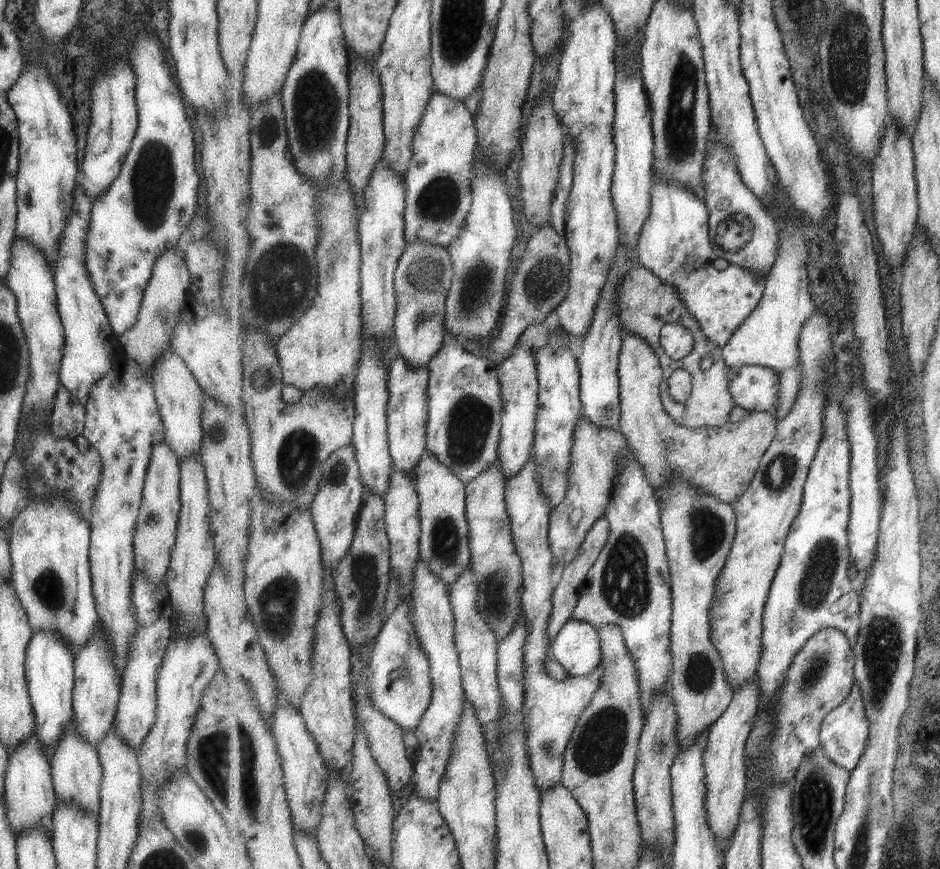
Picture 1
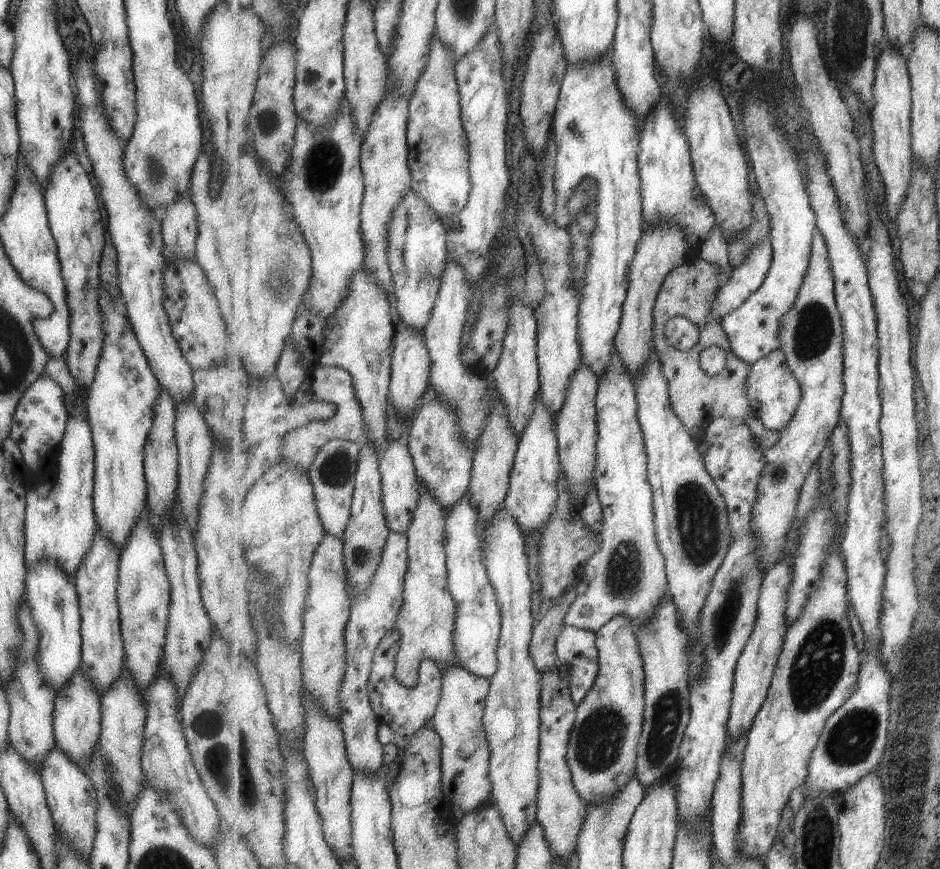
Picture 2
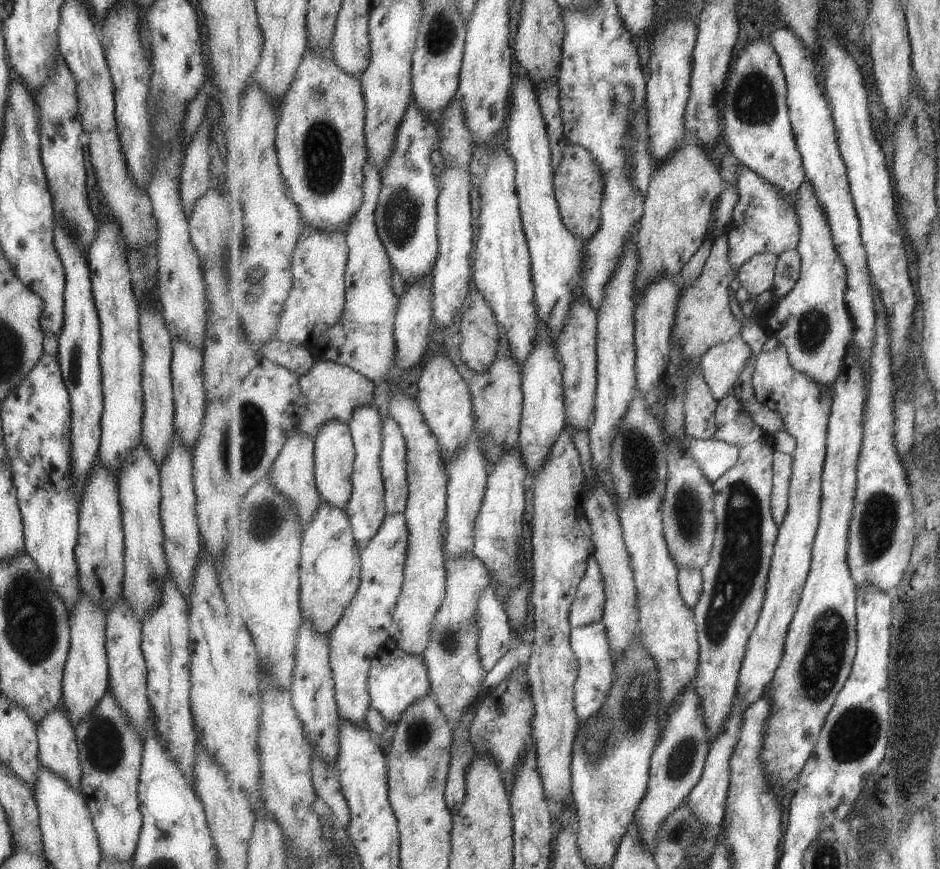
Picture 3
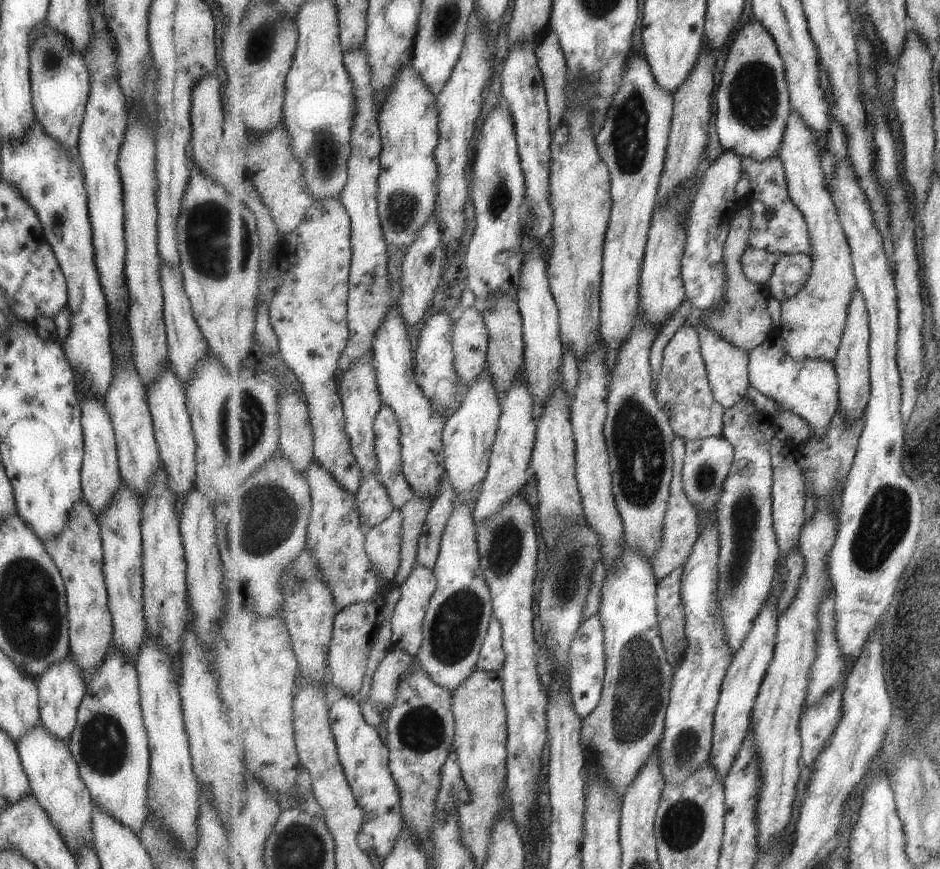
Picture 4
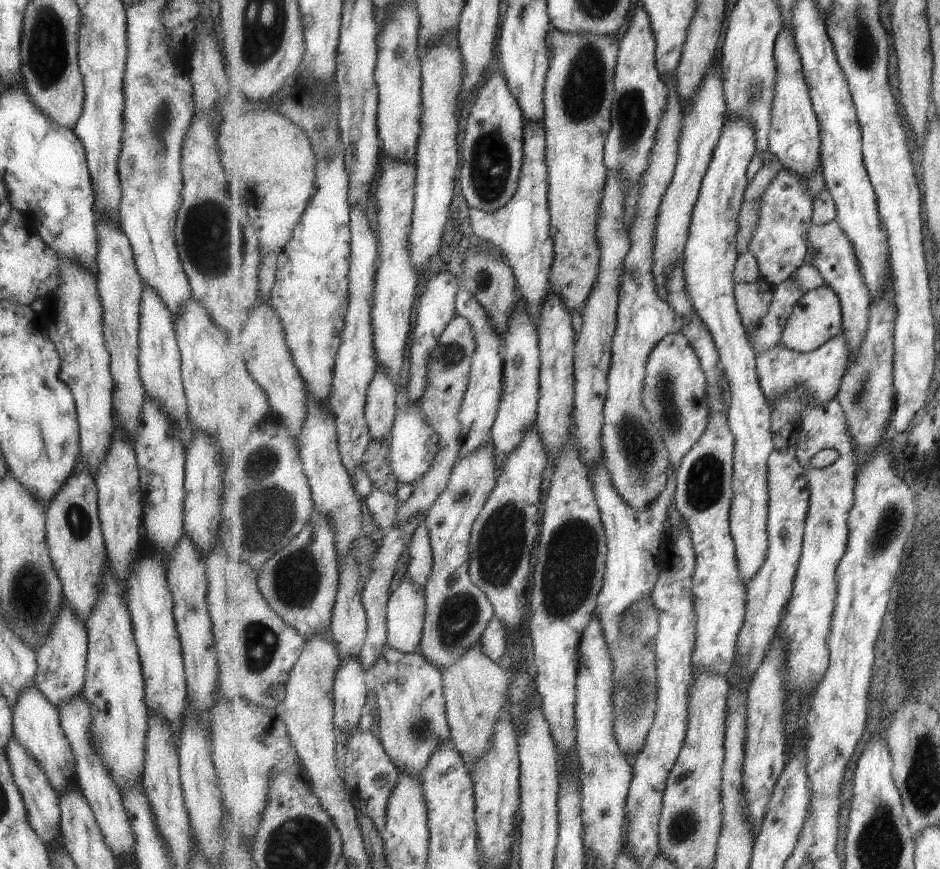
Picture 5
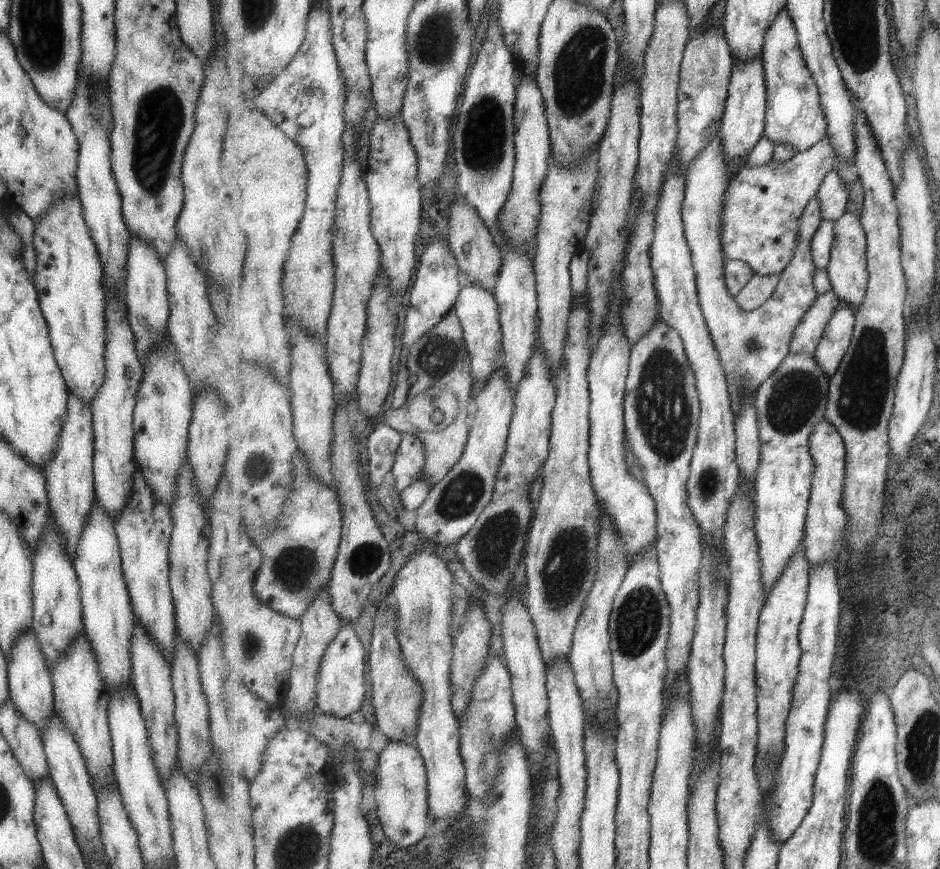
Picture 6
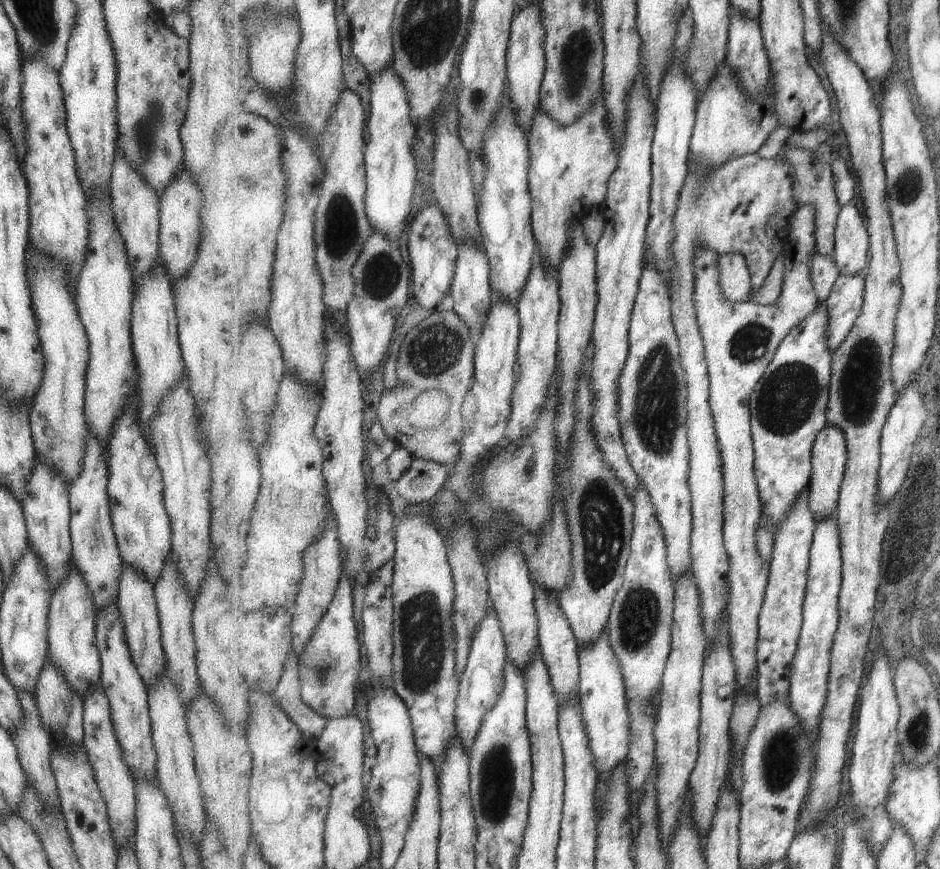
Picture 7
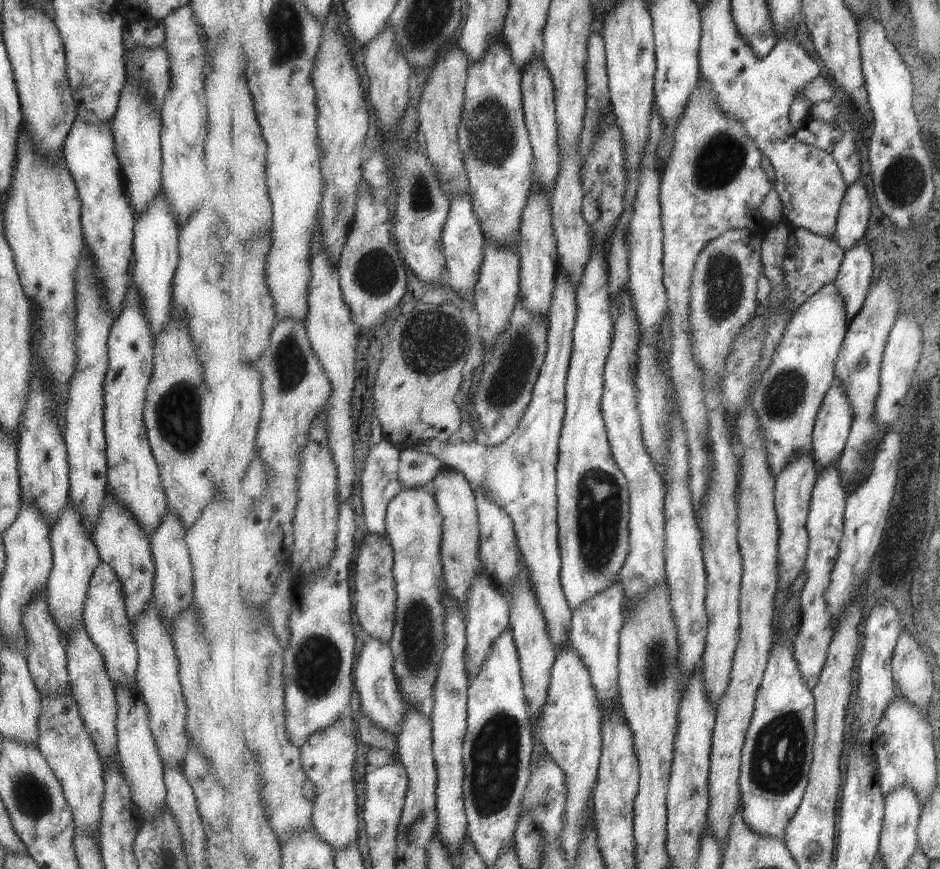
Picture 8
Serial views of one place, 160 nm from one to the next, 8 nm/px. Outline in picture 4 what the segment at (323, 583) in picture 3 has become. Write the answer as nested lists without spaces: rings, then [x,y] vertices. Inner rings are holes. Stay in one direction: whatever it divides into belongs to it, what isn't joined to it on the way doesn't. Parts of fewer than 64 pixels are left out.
[[[314,460],[306,476],[312,492],[312,515],[306,548],[312,552],[325,584],[332,590],[337,610],[345,610],[357,602],[372,603],[378,594],[386,596],[393,586],[389,582],[381,588],[377,572],[365,552],[363,517],[356,495],[344,489],[317,460]]]

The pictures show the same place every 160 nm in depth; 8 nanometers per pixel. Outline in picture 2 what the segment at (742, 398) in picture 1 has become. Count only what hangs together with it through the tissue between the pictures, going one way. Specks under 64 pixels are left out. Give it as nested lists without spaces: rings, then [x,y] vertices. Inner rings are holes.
[[[779,348],[771,355],[758,360],[752,367],[746,380],[746,393],[749,404],[755,414],[758,414],[762,423],[772,431],[780,432],[788,425],[798,409],[802,397],[802,388],[797,377],[788,365],[784,350]]]

